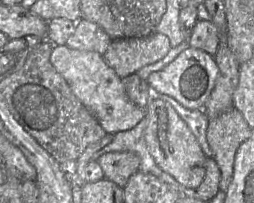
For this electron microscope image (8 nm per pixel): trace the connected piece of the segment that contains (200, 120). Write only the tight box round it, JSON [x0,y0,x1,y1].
[152,92,213,157]

